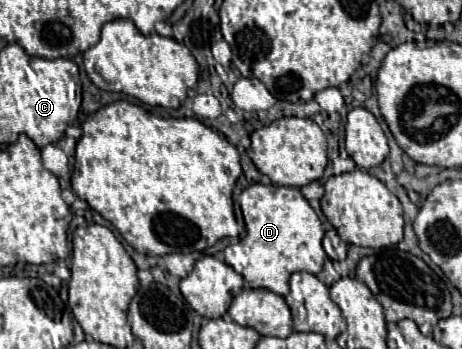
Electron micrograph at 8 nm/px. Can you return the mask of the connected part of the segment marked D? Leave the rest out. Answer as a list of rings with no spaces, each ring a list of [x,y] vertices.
[[[254,183],[242,191],[240,207],[246,221],[246,237],[224,249],[224,261],[244,277],[248,287],[268,289],[284,297],[288,295],[292,273],[320,273],[327,258],[322,249],[322,223],[298,189]]]

